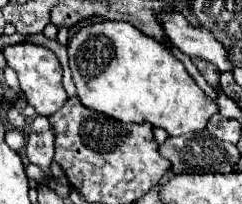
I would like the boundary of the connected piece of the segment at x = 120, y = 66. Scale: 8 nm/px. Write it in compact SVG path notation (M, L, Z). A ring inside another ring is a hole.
M97 21L81 27L73 39L69 39L69 67L73 73L73 83L77 87L77 95L85 107L93 111L111 115L123 123L151 123L155 127L163 127L169 135L185 135L203 131L209 117L219 111L217 101L213 101L187 73L181 61L177 61L163 43L153 37L143 35L139 29L131 27L131 23L123 21Z

